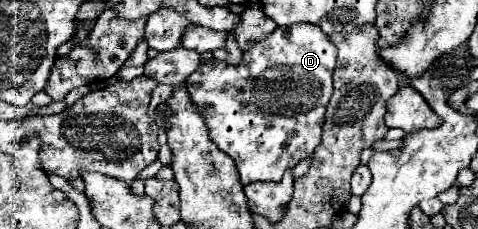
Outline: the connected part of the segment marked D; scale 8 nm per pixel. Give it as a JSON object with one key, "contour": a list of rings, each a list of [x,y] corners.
{"contour":[[[300,23],[292,27],[276,27],[272,35],[242,51],[242,61],[230,65],[226,61],[208,59],[184,83],[192,103],[202,115],[212,143],[228,153],[240,173],[242,185],[254,181],[280,181],[286,169],[294,169],[302,159],[310,159],[320,145],[324,113],[332,97],[332,71],[336,67],[336,47],[320,27]]]}

